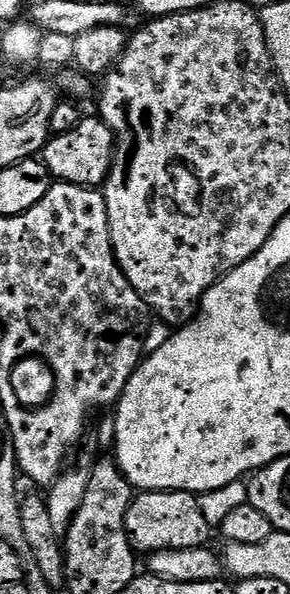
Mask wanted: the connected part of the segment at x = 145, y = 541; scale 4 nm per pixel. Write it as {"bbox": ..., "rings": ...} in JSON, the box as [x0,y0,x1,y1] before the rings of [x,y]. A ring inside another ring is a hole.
{"bbox":[125,492,211,554],"rings":[[[141,492],[134,495],[127,510],[125,532],[138,553],[152,554],[165,550],[200,548],[211,533],[211,527],[200,510],[198,497],[191,492]]]}

